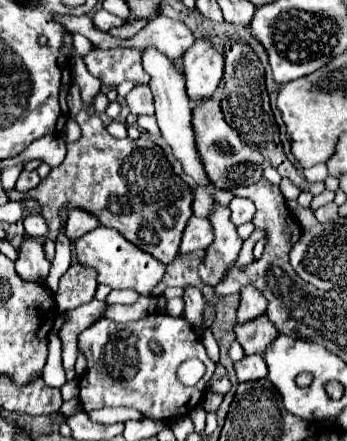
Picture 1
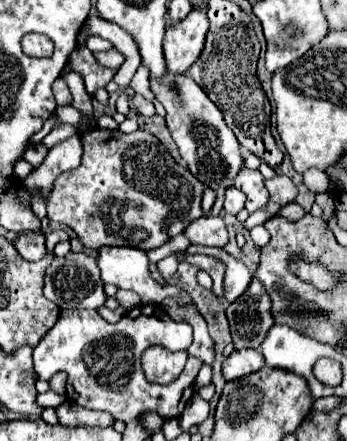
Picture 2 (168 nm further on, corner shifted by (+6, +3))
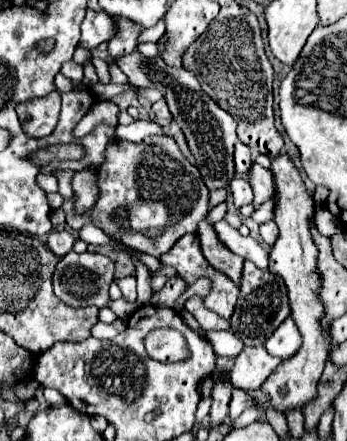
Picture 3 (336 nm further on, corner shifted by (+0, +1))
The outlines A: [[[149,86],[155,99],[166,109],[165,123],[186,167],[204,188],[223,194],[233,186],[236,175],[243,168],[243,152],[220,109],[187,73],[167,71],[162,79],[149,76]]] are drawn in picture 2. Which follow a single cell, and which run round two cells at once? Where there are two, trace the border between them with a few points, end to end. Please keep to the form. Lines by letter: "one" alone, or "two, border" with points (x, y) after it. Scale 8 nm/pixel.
A: one

